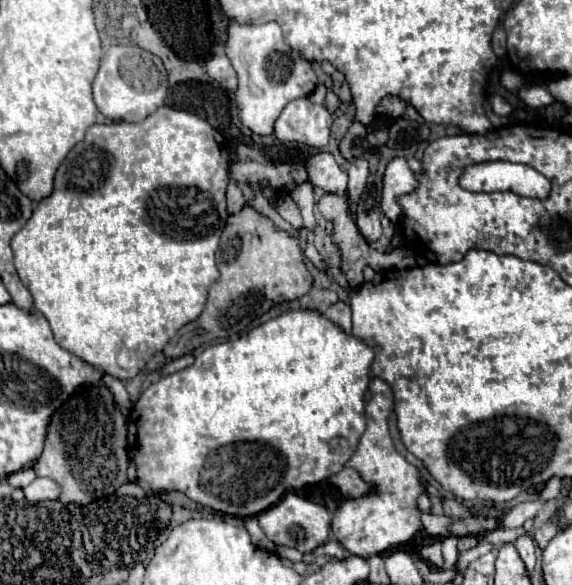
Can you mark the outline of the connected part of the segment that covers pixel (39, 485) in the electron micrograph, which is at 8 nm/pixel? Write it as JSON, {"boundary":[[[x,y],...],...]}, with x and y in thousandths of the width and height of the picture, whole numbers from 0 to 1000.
{"boundary":[[[65,815],[40,839],[44,839],[47,856],[89,856],[89,853],[100,853],[100,846],[103,846],[100,826],[82,815]]]}

